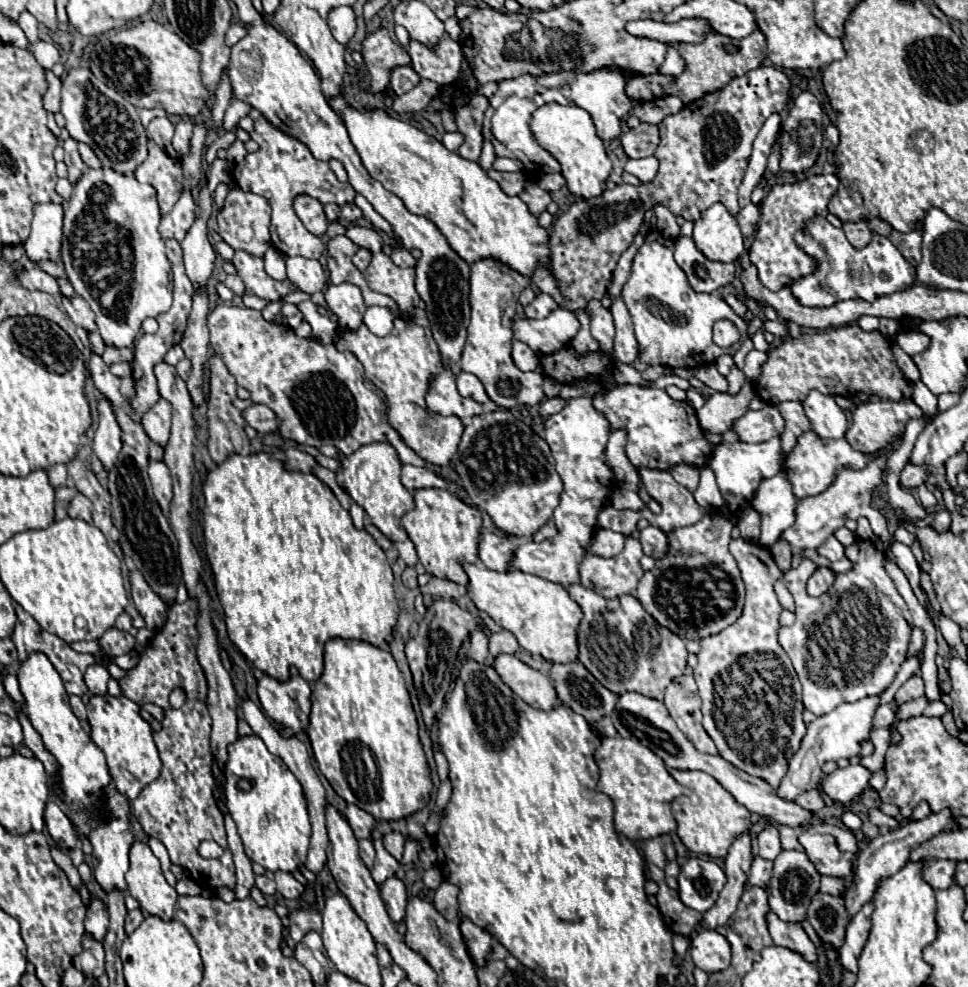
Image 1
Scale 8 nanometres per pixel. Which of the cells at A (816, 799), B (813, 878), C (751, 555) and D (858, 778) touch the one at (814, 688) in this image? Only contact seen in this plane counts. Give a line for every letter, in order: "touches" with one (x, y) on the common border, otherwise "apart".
A: apart
B: apart
C: touches (792, 666)
D: apart

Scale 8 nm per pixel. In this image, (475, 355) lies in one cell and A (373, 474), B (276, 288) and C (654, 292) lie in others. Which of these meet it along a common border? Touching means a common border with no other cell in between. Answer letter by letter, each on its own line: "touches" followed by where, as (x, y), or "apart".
A: apart
B: apart
C: apart

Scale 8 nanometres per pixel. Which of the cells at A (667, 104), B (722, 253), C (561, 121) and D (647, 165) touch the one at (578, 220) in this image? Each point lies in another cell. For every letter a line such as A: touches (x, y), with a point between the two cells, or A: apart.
A: touches (670, 115)
B: touches (711, 205)
C: touches (591, 198)
D: touches (656, 171)

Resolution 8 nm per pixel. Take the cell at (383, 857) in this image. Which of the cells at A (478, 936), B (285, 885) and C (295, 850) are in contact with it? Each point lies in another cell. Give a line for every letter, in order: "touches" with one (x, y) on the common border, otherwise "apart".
A: apart
B: apart
C: apart

